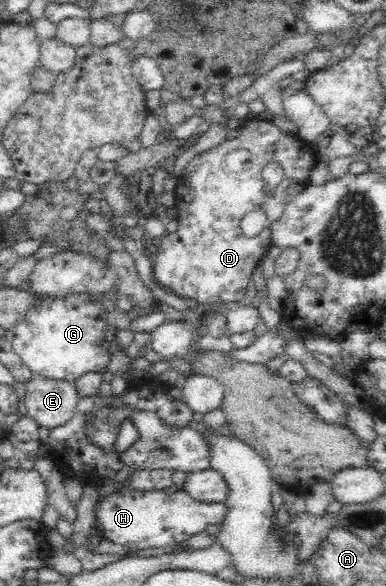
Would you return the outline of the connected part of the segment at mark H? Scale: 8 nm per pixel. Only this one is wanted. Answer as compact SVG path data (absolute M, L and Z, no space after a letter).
M174 484L164 490L141 491L123 487L120 494L100 499L95 505L96 520L102 525L107 540L133 551L183 544L210 525L221 525L226 514L226 504L199 502Z

